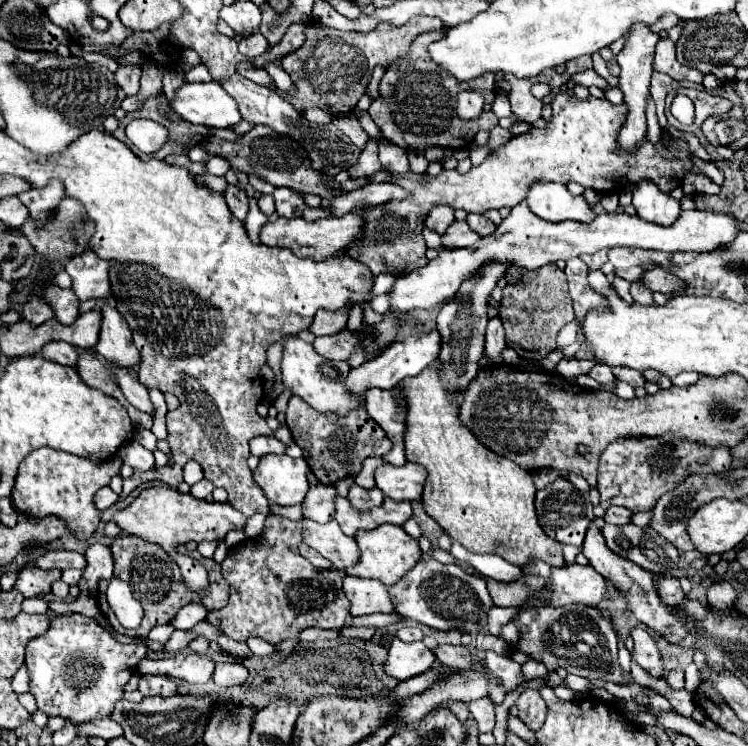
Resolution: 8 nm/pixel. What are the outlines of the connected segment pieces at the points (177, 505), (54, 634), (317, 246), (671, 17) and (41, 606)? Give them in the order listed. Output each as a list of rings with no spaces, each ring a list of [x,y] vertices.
[[[168,486],[144,488],[136,496],[136,500],[128,508],[118,510],[112,520],[122,528],[122,532],[134,534],[134,536],[138,536],[138,538],[142,538],[146,542],[160,544],[168,552],[168,556],[180,566],[182,576],[188,576],[188,572],[190,572],[190,578],[194,576],[194,580],[184,578],[184,586],[188,590],[194,590],[194,592],[206,590],[210,586],[208,572],[198,560],[194,560],[194,558],[190,558],[186,554],[178,554],[176,546],[186,544],[190,540],[194,540],[194,542],[218,540],[218,538],[224,538],[226,532],[236,530],[236,528],[244,528],[244,524],[246,524],[246,518],[238,510],[234,510],[228,502],[220,504],[220,502],[196,500],[190,494],[180,494],[178,490],[168,488]]]
[[[82,614],[54,616],[46,634],[34,638],[26,646],[30,674],[30,692],[36,704],[48,716],[84,722],[104,718],[112,712],[112,704],[124,696],[124,684],[134,674],[138,662],[146,658],[146,644],[120,644],[92,618]]]
[[[354,212],[356,216],[332,216],[332,218],[321,218],[315,221],[307,221],[303,217],[294,220],[284,220],[278,218],[276,222],[266,222],[260,230],[260,240],[266,246],[280,246],[280,248],[290,248],[298,254],[299,258],[312,258],[313,260],[323,260],[336,254],[356,232],[360,232],[360,214]]]
[[[666,14],[658,22],[654,23],[650,28],[652,32],[659,33],[662,30],[669,31],[676,26],[681,20],[674,14]]]
[[[26,598],[24,604],[22,604],[22,612],[28,612],[28,614],[46,614],[48,612],[48,602],[42,600],[42,598]]]

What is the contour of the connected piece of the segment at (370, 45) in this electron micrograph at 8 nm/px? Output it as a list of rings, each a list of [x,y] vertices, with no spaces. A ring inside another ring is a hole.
[[[416,16],[402,26],[380,24],[372,32],[342,32],[312,20],[306,26],[304,44],[284,56],[284,70],[292,76],[296,84],[296,94],[290,102],[296,104],[300,112],[308,108],[322,108],[330,114],[352,112],[362,94],[366,92],[374,66],[388,66],[392,60],[402,56],[418,34],[430,30],[442,32],[444,28],[448,28],[446,22],[432,16]]]

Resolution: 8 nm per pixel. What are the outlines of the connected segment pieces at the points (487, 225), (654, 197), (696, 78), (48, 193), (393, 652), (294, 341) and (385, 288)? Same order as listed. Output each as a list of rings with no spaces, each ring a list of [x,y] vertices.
[[[468,214],[466,222],[468,222],[470,228],[472,228],[474,232],[478,232],[480,236],[488,236],[488,234],[496,228],[496,224],[494,224],[492,220],[488,220],[486,216],[482,216],[482,214]]]
[[[640,182],[632,188],[632,204],[638,216],[646,222],[654,222],[660,226],[672,226],[676,216],[680,214],[680,202],[670,194],[664,194],[656,188],[656,184]]]
[[[670,38],[660,40],[656,44],[656,56],[654,56],[654,70],[668,74],[674,80],[690,80],[700,84],[702,82],[702,72],[696,72],[694,68],[688,68],[684,64],[680,64],[676,60],[676,52],[674,52],[674,42]]]
[[[50,180],[46,188],[42,190],[26,190],[22,194],[18,194],[18,198],[26,204],[26,208],[30,210],[32,216],[44,216],[46,212],[52,212],[52,208],[56,208],[56,204],[64,198],[64,188],[58,180]]]
[[[400,638],[392,640],[388,660],[384,664],[386,674],[398,678],[398,680],[408,680],[412,676],[418,676],[426,670],[430,670],[436,662],[436,656],[432,650],[424,646],[424,642],[402,642]]]
[[[282,336],[282,384],[294,396],[300,396],[312,408],[320,412],[338,412],[344,414],[352,408],[358,408],[358,398],[352,400],[348,392],[344,392],[344,380],[350,372],[350,364],[344,360],[330,360],[320,356],[312,344],[306,344],[298,336]]]
[[[379,274],[374,278],[373,287],[371,289],[371,298],[374,298],[378,295],[385,294],[390,291],[390,288],[394,285],[396,277],[390,274]]]

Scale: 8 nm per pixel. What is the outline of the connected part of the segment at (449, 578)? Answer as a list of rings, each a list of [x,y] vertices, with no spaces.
[[[422,558],[390,588],[390,592],[392,600],[396,600],[396,612],[404,618],[416,620],[440,632],[488,632],[488,610],[494,606],[494,602],[486,582],[474,574],[464,572],[456,564],[440,564],[434,558]]]

